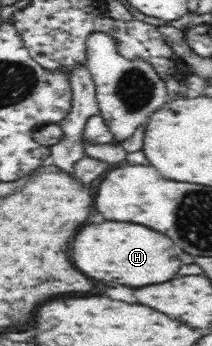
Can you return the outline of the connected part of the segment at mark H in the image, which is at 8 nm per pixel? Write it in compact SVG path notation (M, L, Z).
M109 219L81 227L71 245L71 259L79 271L99 281L117 281L131 287L173 279L181 267L177 257L179 249L167 235L139 223L115 223Z

